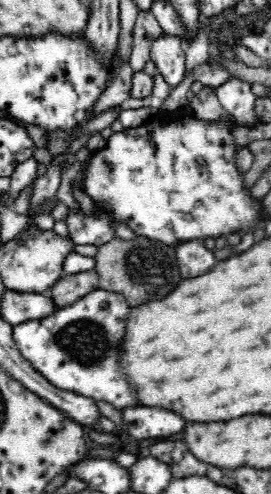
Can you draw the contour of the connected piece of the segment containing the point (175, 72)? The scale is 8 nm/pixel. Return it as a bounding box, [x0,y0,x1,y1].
[150,32,185,88]

